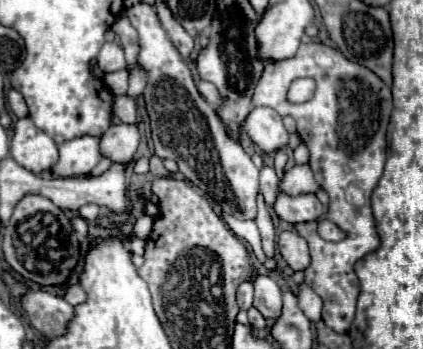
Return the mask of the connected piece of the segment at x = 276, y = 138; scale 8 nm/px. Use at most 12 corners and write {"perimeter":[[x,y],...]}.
{"perimeter":[[255,107],[243,129],[263,153],[289,141],[281,115]]}

